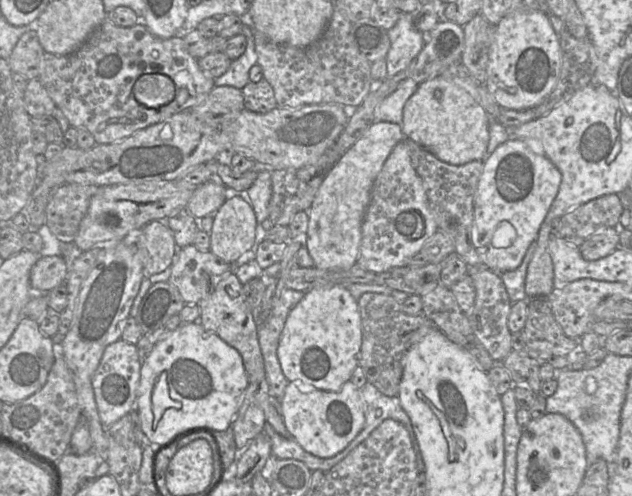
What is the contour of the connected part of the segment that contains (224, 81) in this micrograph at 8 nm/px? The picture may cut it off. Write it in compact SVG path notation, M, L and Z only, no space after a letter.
M247 16L243 17L242 34L246 37L247 47L240 58L232 61L228 70L220 77L214 79L215 86L231 86L237 89L243 89L251 80L249 71L257 64L257 54L255 51L254 27Z

